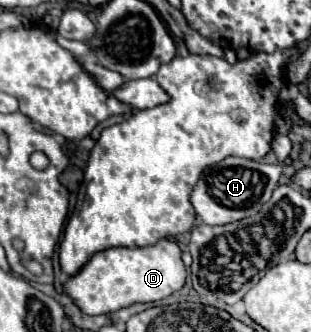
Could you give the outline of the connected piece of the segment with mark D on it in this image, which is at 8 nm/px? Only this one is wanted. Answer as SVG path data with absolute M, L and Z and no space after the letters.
M161 239L151 247L129 249L111 247L95 253L75 275L71 275L63 289L73 303L87 315L103 315L119 311L133 303L151 303L169 297L185 283L185 265L181 261L181 249L175 241Z

